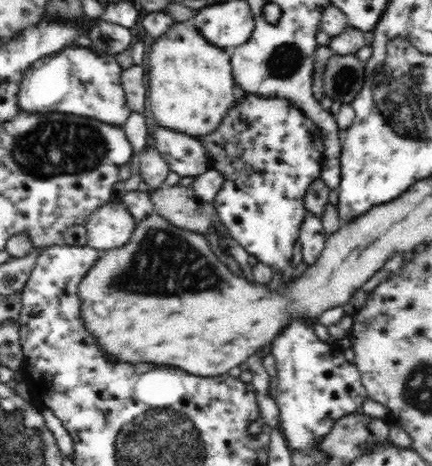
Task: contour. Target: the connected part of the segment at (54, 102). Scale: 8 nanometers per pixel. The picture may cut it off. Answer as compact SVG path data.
M88 47L65 48L30 64L18 88L18 106L26 112L64 112L122 126L132 113L121 85L122 71L113 54L94 53Z

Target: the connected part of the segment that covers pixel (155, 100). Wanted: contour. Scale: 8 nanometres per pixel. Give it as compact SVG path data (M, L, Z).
M191 22L176 23L166 30L148 52L148 100L154 124L183 132L193 137L209 135L218 128L230 107L236 102L232 88L235 85L231 67L231 49L215 47L207 42L202 33Z

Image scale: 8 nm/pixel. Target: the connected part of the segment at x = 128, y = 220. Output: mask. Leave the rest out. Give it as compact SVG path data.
M123 202L103 204L84 221L87 245L99 251L122 248L130 242L137 223Z

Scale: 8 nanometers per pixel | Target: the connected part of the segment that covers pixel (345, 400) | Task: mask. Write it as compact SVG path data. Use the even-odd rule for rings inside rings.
M296 318L296 322L292 321L292 328L288 326L272 342L272 355L276 360L277 369L277 377L273 382L276 383L278 393L275 398L279 407L280 427L286 441L294 450L312 450L318 440L324 439L333 431L333 425L342 416L359 411L368 400L357 366L346 362L342 350L337 349L333 342L325 342L319 331L304 324L305 320Z

